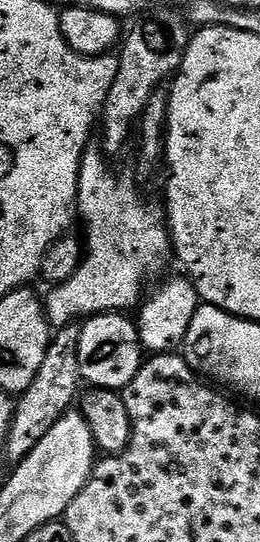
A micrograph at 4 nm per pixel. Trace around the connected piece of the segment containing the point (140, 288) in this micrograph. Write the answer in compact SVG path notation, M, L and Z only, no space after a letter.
M94 145L87 147L82 155L78 174L78 215L80 223L86 226L84 254L78 271L72 273L68 281L51 286L50 296L45 296L46 319L54 329L75 322L79 318L77 315L93 317L107 313L126 313L129 312L129 307L137 308L151 286L150 279L157 280L157 275L169 265L170 259L172 263L172 240L165 210L159 204L157 207L156 204L149 203L137 191L137 186L121 187L114 180L113 173L106 171L105 162L107 160L103 152Z

